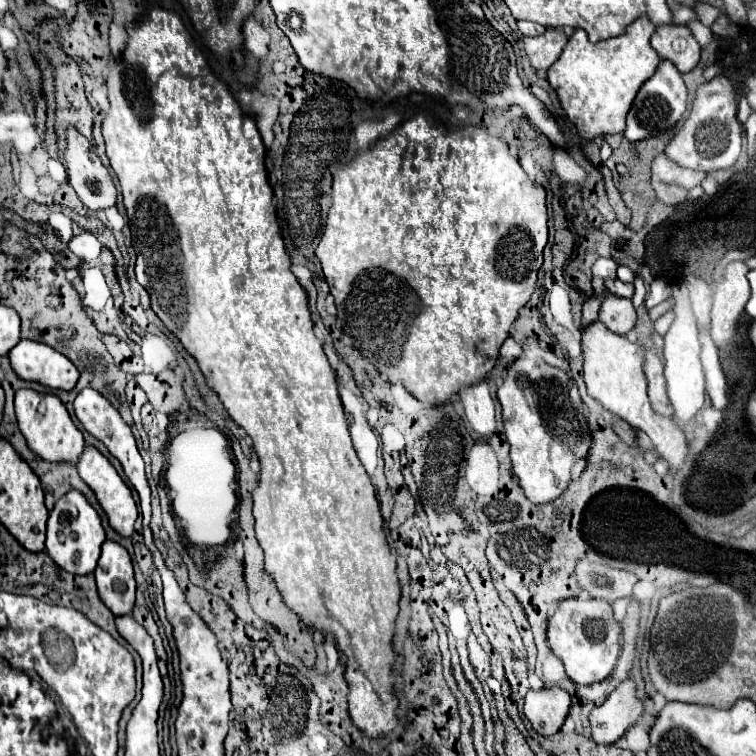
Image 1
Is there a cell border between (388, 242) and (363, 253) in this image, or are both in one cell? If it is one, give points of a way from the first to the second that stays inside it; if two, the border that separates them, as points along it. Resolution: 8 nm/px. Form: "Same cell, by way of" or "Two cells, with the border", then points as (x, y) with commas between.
Same cell, by way of (375, 250)

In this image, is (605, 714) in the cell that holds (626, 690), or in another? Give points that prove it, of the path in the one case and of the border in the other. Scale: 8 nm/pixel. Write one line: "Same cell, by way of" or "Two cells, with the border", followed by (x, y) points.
Same cell, by way of (622, 706)

